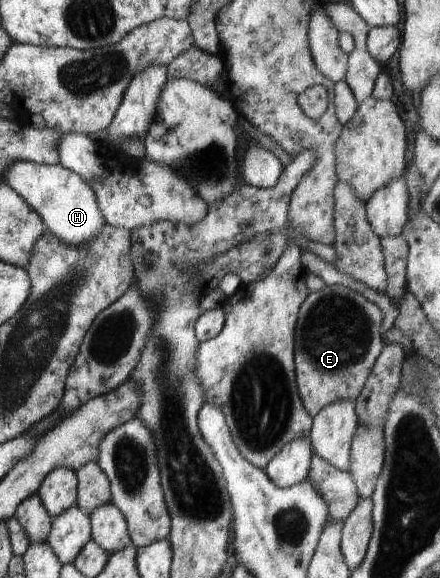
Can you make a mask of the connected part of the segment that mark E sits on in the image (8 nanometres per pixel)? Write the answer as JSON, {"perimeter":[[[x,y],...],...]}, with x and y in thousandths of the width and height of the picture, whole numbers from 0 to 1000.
{"perimeter":[[[748,493],[723,505],[705,505],[680,535],[673,569],[668,569],[668,626],[673,635],[673,668],[686,701],[714,723],[741,701],[811,690],[832,656],[864,618],[873,593],[864,576],[873,545],[859,528],[841,522],[823,507],[811,507],[777,493]]]}

